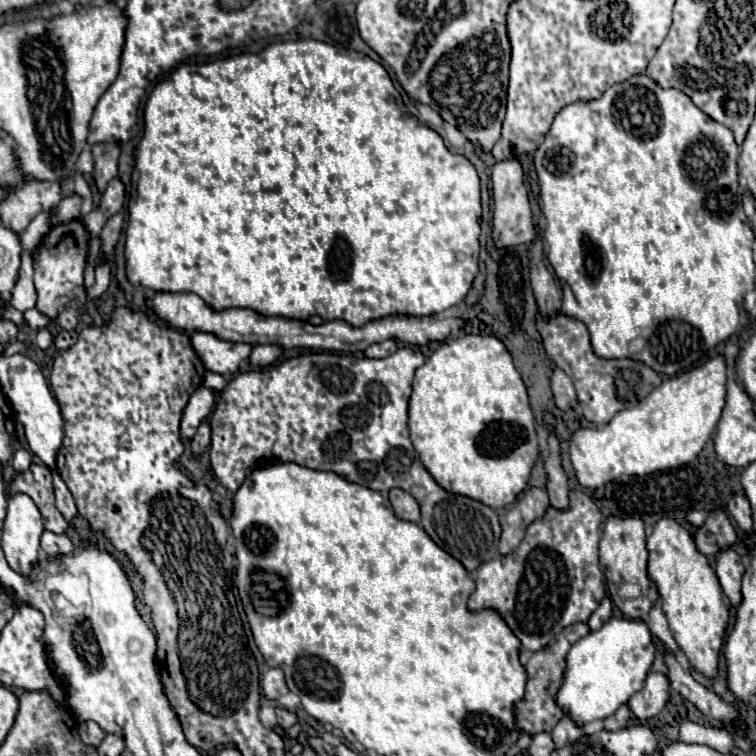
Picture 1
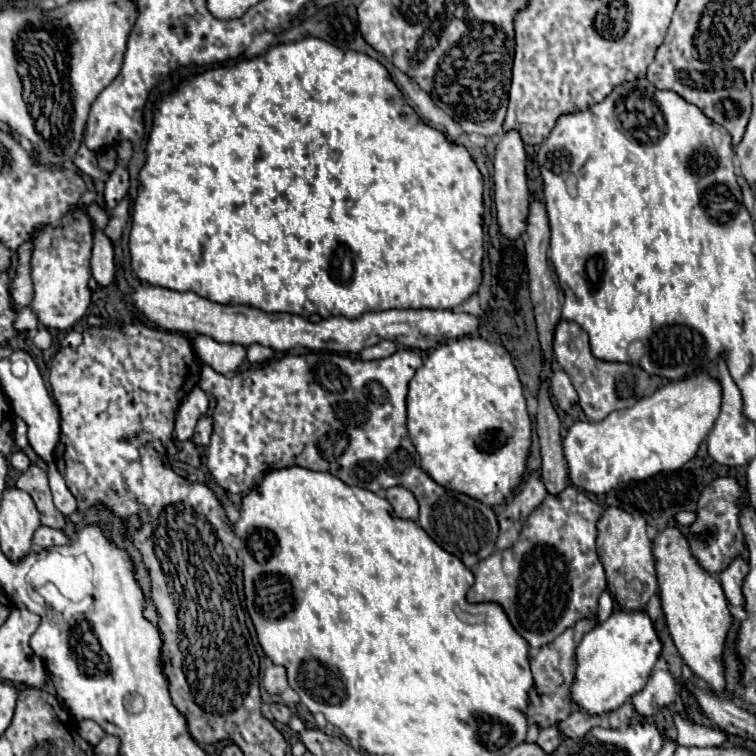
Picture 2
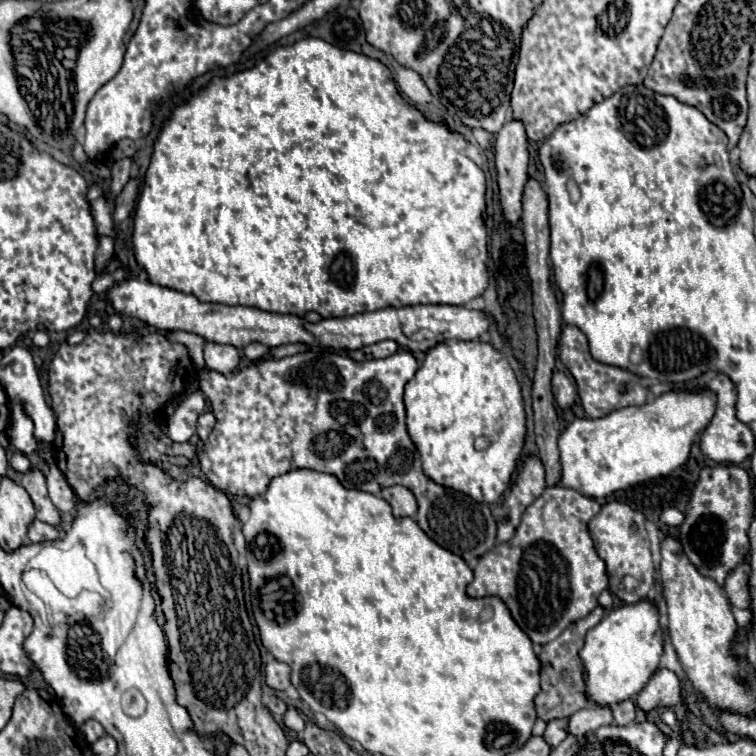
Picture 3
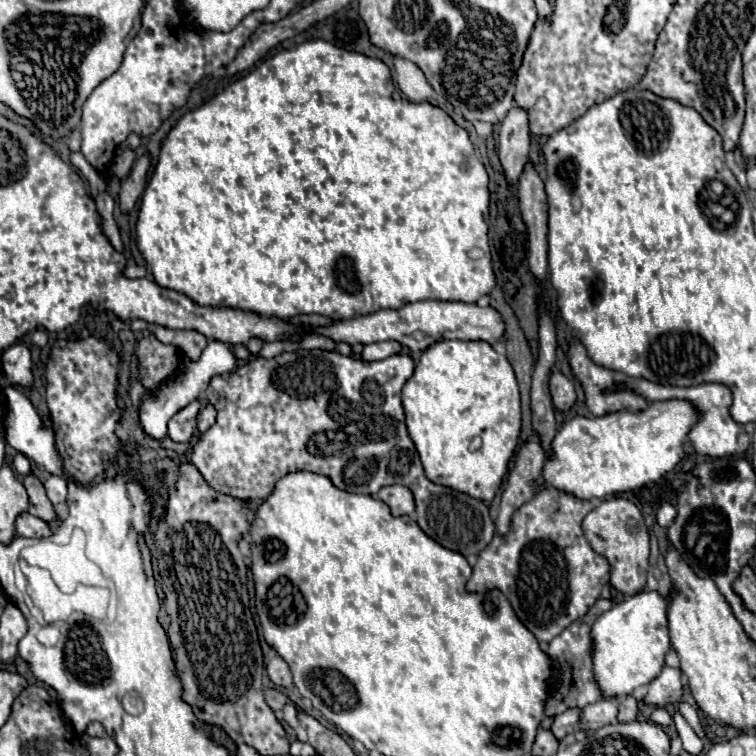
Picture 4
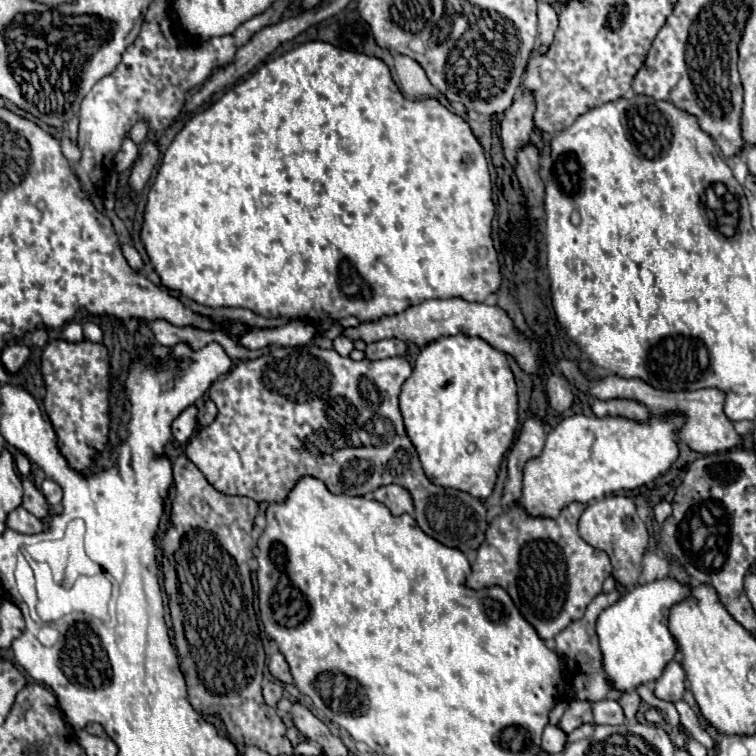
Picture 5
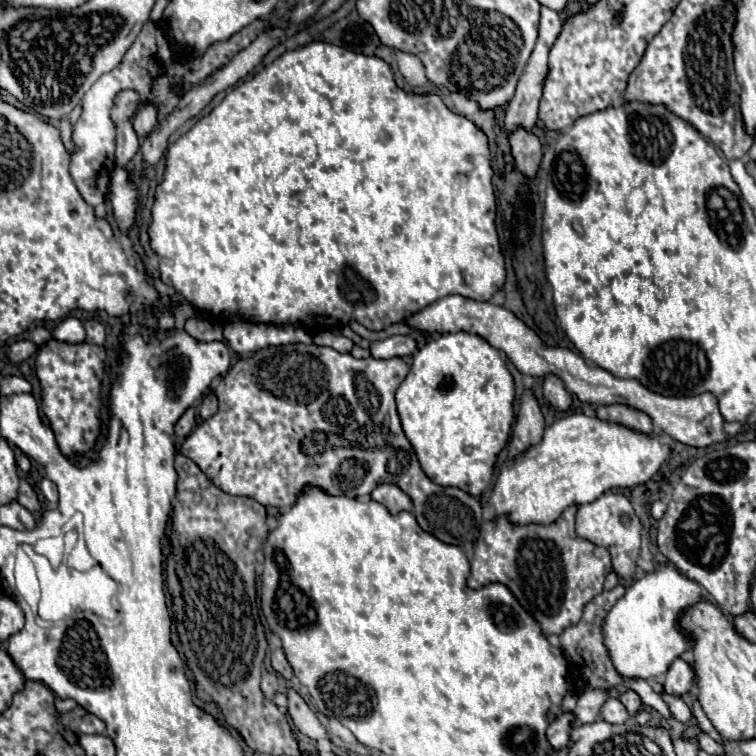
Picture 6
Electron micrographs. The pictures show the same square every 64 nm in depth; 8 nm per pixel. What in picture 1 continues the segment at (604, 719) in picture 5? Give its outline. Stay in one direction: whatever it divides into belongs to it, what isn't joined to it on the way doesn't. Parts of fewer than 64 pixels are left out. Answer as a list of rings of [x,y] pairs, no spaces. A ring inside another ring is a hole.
[[[564,716],[556,728],[552,730],[552,736],[554,736],[554,742],[556,742],[556,748],[562,748],[574,740],[578,740],[582,736],[582,726],[578,726],[570,716]]]

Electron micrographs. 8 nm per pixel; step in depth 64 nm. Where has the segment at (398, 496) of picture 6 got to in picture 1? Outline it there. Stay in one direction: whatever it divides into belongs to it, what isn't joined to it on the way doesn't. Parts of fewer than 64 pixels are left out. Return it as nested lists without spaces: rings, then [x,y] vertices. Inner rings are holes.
[[[392,488],[390,490],[390,504],[394,508],[394,514],[402,520],[410,520],[410,522],[420,522],[420,508],[418,502],[404,490],[400,488]]]

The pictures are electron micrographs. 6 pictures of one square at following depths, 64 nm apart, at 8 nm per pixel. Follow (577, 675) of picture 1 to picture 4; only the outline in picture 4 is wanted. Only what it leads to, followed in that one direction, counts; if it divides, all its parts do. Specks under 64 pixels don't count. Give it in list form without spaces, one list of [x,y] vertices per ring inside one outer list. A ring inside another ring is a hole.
[[[640,590],[596,618],[592,626],[594,676],[606,698],[632,694],[638,686],[650,684],[660,674],[664,656],[672,648],[666,622],[668,604],[670,594],[662,596],[658,590]]]

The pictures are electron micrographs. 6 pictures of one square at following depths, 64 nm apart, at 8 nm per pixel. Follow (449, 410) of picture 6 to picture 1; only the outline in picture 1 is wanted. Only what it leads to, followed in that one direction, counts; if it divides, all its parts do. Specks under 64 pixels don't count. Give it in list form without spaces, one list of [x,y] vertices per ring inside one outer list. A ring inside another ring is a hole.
[[[465,334],[458,338],[458,340],[448,340],[444,342],[436,352],[432,352],[432,356],[424,362],[424,366],[420,366],[416,370],[416,376],[414,376],[414,382],[412,382],[412,396],[410,396],[410,404],[408,404],[408,412],[410,412],[410,418],[408,418],[408,428],[410,428],[410,440],[416,448],[416,452],[420,454],[420,460],[424,464],[424,468],[432,474],[432,478],[448,492],[454,492],[454,494],[462,494],[462,496],[468,496],[472,500],[478,500],[490,508],[504,508],[508,504],[512,504],[516,500],[516,496],[526,488],[528,484],[528,476],[530,476],[530,470],[538,458],[538,436],[536,436],[536,424],[534,424],[534,414],[532,414],[532,408],[530,408],[530,402],[528,402],[528,394],[526,394],[526,386],[512,362],[512,356],[510,352],[506,350],[506,346],[494,338],[494,336],[482,336]]]

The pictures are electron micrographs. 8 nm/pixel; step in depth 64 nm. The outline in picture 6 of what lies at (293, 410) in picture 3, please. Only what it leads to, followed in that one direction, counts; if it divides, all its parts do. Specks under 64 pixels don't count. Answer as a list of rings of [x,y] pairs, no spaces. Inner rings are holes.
[[[302,342],[286,344],[286,346],[268,346],[268,348],[262,348],[258,352],[252,352],[250,356],[238,358],[236,364],[228,370],[228,374],[222,378],[222,382],[214,390],[216,396],[218,396],[218,412],[214,416],[210,416],[208,420],[202,420],[190,432],[190,436],[180,446],[180,454],[184,454],[190,460],[194,460],[200,466],[200,470],[218,488],[222,488],[224,492],[236,494],[236,496],[248,496],[248,498],[260,502],[262,506],[274,506],[278,510],[288,510],[292,504],[296,504],[302,488],[308,486],[308,484],[312,484],[316,488],[322,488],[324,492],[328,492],[332,496],[360,498],[360,496],[368,496],[378,484],[392,482],[392,484],[396,484],[398,488],[402,488],[412,498],[412,502],[414,502],[414,516],[416,516],[416,520],[418,520],[418,524],[420,524],[422,530],[426,530],[432,536],[436,536],[438,540],[442,540],[446,544],[454,544],[454,546],[462,546],[464,542],[474,542],[478,538],[478,530],[480,530],[480,524],[482,524],[482,506],[480,506],[480,502],[474,496],[470,496],[464,490],[460,490],[460,488],[444,488],[444,486],[434,484],[422,472],[422,468],[418,464],[418,458],[416,458],[416,452],[414,452],[412,444],[408,442],[408,438],[404,436],[404,430],[400,426],[400,418],[398,418],[398,412],[396,412],[394,392],[400,386],[400,382],[406,378],[406,374],[408,374],[408,364],[402,358],[376,360],[376,358],[370,356],[370,358],[358,360],[350,352],[342,354],[342,352],[336,352],[334,348],[328,348],[328,346],[302,344]]]

